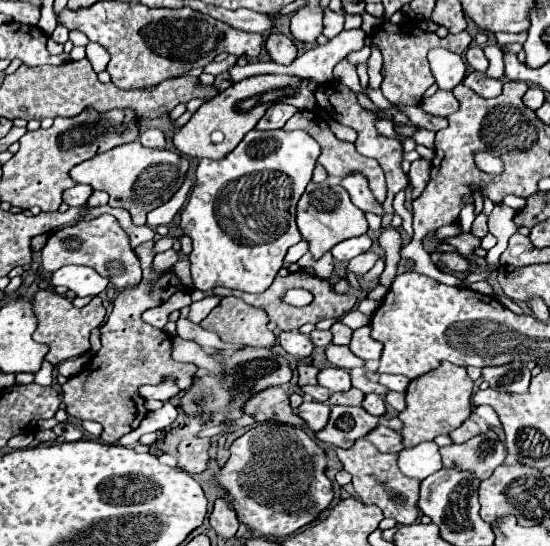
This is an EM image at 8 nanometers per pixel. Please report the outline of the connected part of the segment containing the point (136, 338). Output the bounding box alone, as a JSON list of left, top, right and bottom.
[63,241,197,443]

